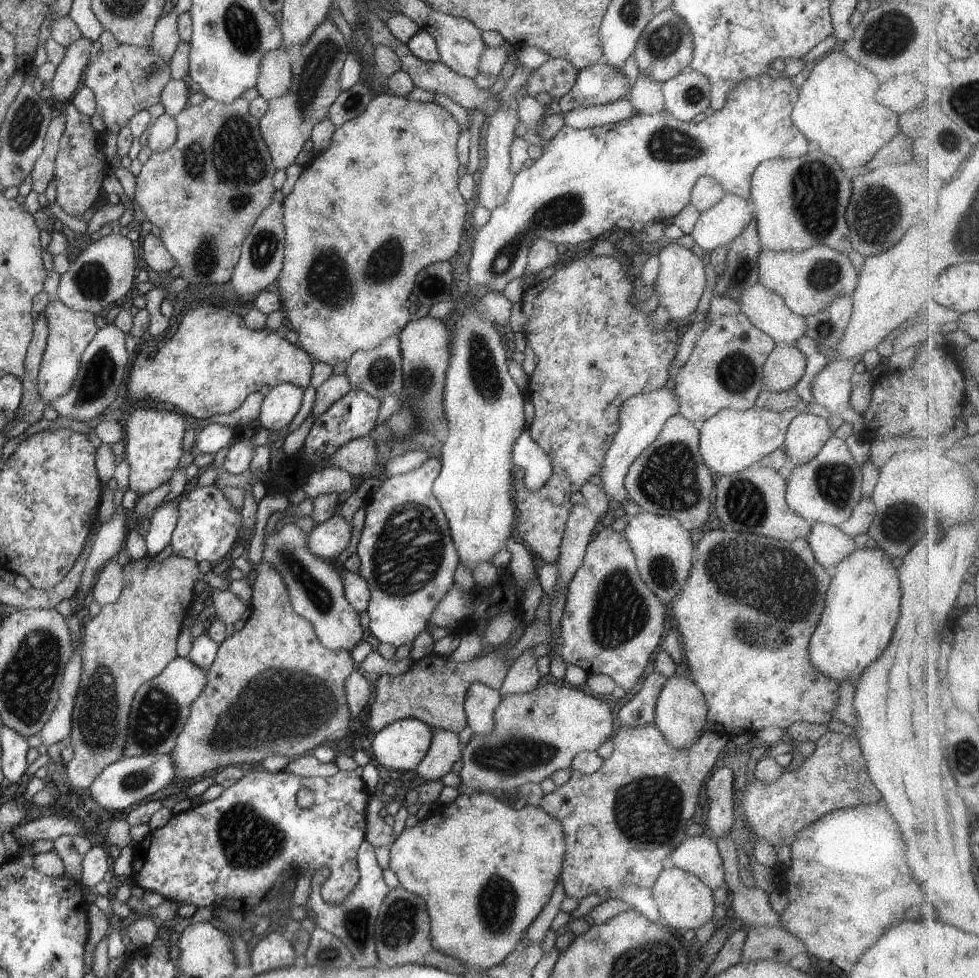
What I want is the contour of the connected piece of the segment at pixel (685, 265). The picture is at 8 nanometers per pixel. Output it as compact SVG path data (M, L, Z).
M666 241L657 256L660 263L658 275L652 284L653 294L659 296L658 305L666 308L670 322L674 323L694 312L705 288L705 264L701 256L674 242Z

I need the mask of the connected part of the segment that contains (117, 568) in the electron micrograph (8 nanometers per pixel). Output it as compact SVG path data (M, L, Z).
M108 560L103 564L98 572L94 585L92 586L92 596L100 606L115 602L119 598L122 589L122 566L116 560Z

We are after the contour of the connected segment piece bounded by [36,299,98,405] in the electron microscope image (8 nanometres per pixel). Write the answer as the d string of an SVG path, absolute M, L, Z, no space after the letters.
M50 299L42 314L47 323L48 335L36 379L38 393L44 403L49 405L49 402L63 396L72 385L73 379L80 369L81 353L98 329L93 323L94 315L87 311L67 308L59 299Z

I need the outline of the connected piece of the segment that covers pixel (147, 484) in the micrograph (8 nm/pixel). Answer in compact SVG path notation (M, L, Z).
M137 403L132 407L125 419L123 440L125 443L125 460L129 465L128 488L138 496L155 490L160 484L167 482L178 466L181 451L181 440L185 430L185 420L176 411L159 411Z

